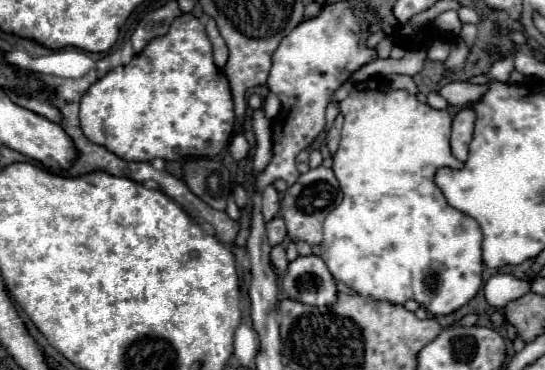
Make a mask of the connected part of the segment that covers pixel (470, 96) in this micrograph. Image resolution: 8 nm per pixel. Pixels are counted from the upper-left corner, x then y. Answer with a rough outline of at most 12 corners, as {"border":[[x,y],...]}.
{"border":[[451,81],[441,93],[451,105],[475,103],[487,87]]}

